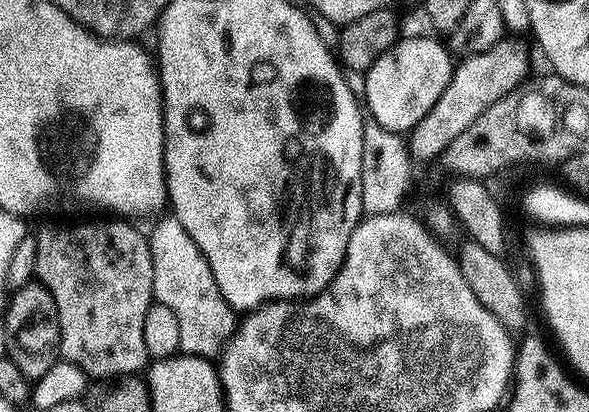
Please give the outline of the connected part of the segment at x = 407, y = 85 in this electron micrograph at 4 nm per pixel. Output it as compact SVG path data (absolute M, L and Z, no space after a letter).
M421 35L405 38L398 38L397 44L387 49L387 53L383 53L383 57L375 60L364 72L363 103L368 114L383 129L398 133L412 131L423 117L427 117L427 113L431 113L435 101L443 97L443 89L447 89L455 66L454 56L442 40L440 43Z

